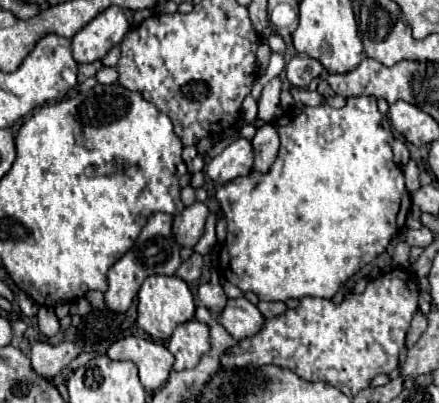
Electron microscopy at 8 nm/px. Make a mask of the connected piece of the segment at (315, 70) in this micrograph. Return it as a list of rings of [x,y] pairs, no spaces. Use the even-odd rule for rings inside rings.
[[[297,54],[289,60],[289,64],[285,66],[285,74],[287,74],[287,80],[291,82],[291,86],[297,86],[297,88],[309,88],[309,84],[313,80],[317,80],[321,74],[325,72],[323,64],[311,56],[303,56],[303,54]]]

